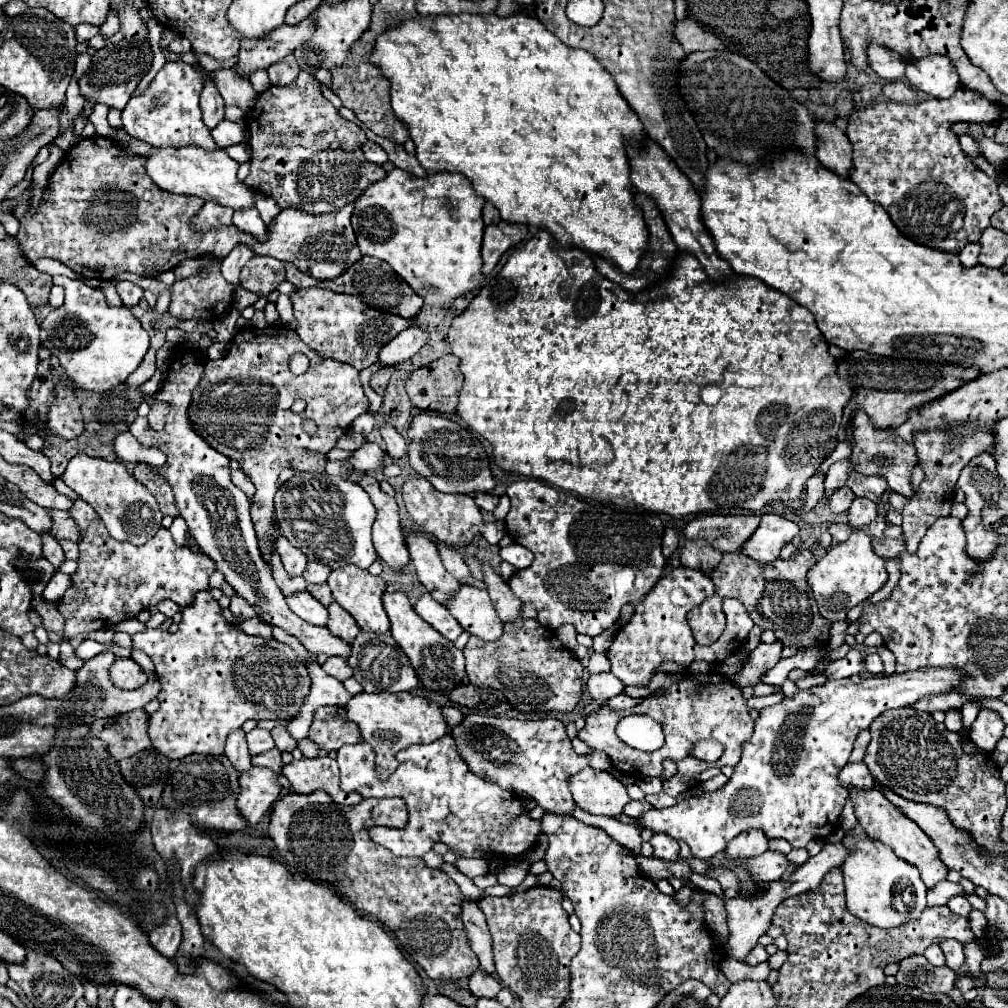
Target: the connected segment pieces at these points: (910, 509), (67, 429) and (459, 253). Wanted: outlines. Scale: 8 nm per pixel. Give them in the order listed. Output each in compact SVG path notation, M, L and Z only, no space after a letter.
M957 425L957 427L945 427L939 431L921 431L915 435L915 449L917 457L927 473L925 481L921 487L915 489L917 499L909 499L909 503L902 510L902 530L905 535L907 549L917 549L921 537L925 531L939 519L939 517L949 517L951 515L951 505L953 505L953 491L955 483L959 479L961 469L979 453L991 451L993 445L993 435L991 427L979 427L979 425Z
M57 385L55 403L51 403L47 419L49 419L47 421L49 429L55 435L65 437L65 439L77 437L83 431L83 419L81 419L79 403L77 403L71 387Z
M393 169L385 179L367 187L355 201L351 223L363 255L387 261L395 273L401 275L409 287L425 299L425 303L445 305L455 301L459 295L473 291L485 279L481 271L481 239L485 227L481 221L483 205L485 199L473 191L471 181L461 173L433 173L419 179L413 175L405 177L405 171Z

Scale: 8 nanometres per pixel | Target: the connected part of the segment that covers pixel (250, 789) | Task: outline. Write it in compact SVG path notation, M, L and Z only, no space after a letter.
M253 767L251 771L239 777L239 795L237 795L237 811L247 821L247 827L255 827L263 813L277 801L281 785L277 781L277 773Z

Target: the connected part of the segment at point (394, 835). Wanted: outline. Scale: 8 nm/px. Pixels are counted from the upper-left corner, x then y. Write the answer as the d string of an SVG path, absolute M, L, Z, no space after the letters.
M449 735L433 741L431 745L415 745L397 753L397 769L385 781L381 781L375 773L375 753L367 743L343 745L337 751L337 763L341 769L341 789L343 791L359 791L363 797L401 797L409 809L409 821L403 829L391 827L373 827L371 839L383 847L387 847L397 857L423 857L433 849L433 841L443 841L451 849L461 851L465 857L481 857L485 851L493 851L495 857L506 858L509 855L521 855L535 847L535 837L541 833L539 821L533 821L523 807L523 801L509 791L503 791L499 785L491 781L483 781L473 775L463 759L459 759L457 747Z

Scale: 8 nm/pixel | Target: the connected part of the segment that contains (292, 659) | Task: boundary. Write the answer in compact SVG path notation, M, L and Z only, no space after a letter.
M199 591L191 607L181 611L177 633L171 635L162 633L160 628L146 628L133 635L133 649L141 649L155 663L155 673L161 683L161 691L157 695L161 707L149 717L147 731L151 745L167 759L181 759L193 753L221 755L227 735L249 719L261 721L297 717L311 687L307 667L299 661L297 653L289 645L277 639L255 639L253 635L247 635L221 615L221 605L211 597L209 591Z

